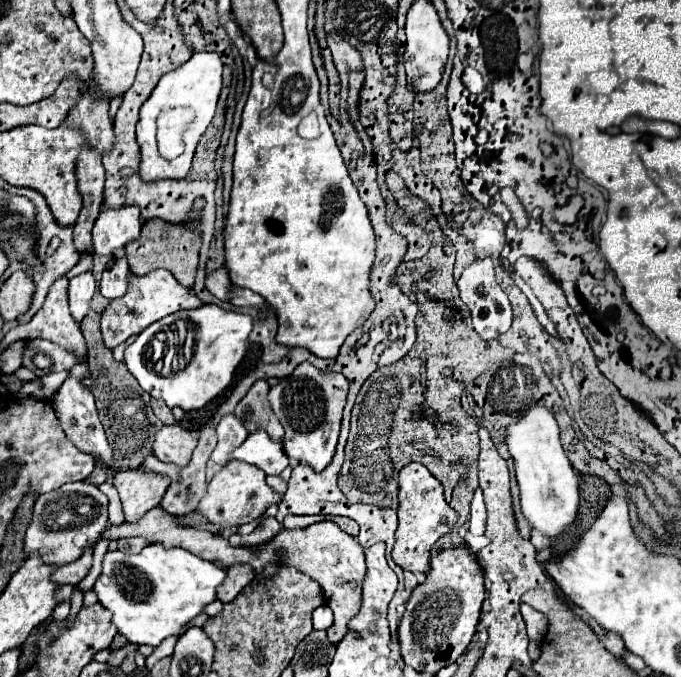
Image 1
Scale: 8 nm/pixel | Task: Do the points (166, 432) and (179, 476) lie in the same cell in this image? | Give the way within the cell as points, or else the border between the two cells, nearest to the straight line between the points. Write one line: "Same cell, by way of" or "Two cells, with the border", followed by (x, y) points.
Two cells, with the border (153, 454), (160, 461), (175, 463), (185, 467), (191, 461), (193, 452), (199, 443), (197, 435)

